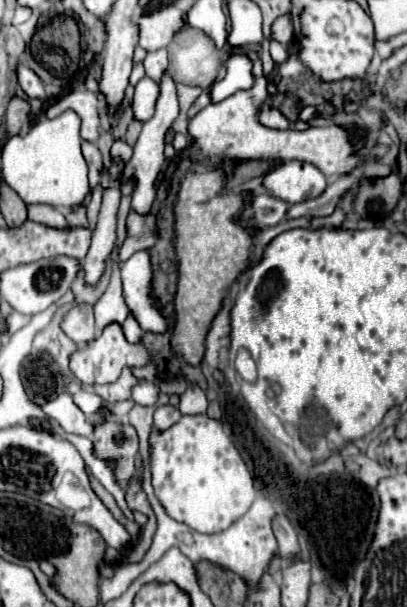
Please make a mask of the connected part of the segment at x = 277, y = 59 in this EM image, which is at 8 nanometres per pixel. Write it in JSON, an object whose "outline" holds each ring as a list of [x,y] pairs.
{"outline":[[[276,40],[270,41],[270,55],[276,65],[281,64],[288,57],[288,53],[286,51],[284,45],[282,45],[281,43],[279,43]]]}

